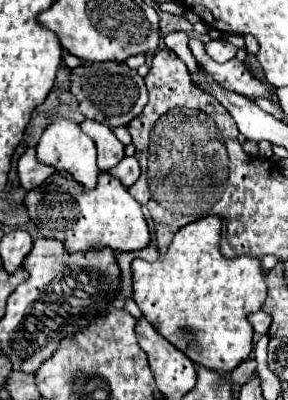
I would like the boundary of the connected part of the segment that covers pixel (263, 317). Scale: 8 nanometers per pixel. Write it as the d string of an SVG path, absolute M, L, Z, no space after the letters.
M257 311L257 313L251 313L249 315L249 321L253 325L253 329L261 335L265 335L269 331L269 325L271 325L271 317L265 313L265 311Z

